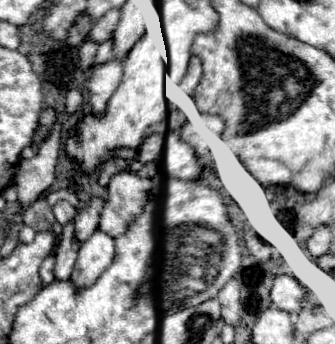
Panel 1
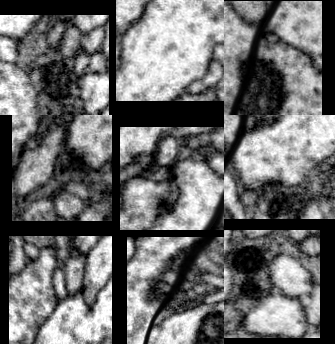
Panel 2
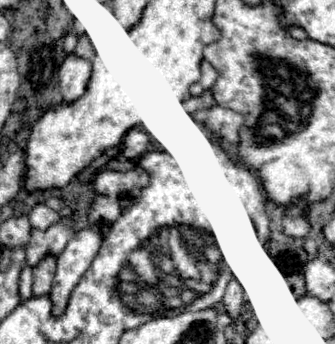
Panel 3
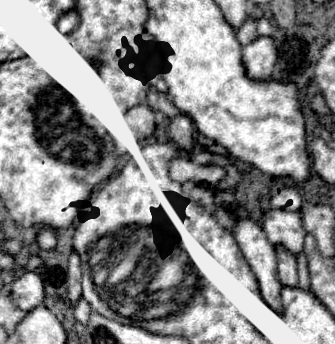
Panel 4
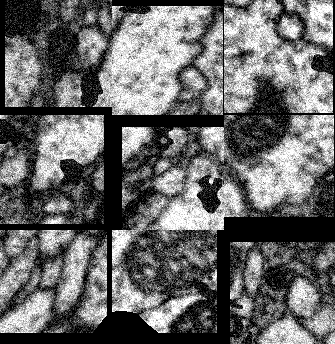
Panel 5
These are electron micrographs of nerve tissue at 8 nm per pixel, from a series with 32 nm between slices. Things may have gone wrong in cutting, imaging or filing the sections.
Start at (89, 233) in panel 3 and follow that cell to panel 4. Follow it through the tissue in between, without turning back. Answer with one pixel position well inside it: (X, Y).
(252, 244)

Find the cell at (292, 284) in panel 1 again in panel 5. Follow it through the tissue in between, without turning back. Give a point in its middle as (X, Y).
(302, 296)

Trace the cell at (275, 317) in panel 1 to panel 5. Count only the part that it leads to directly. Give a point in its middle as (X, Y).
(286, 340)

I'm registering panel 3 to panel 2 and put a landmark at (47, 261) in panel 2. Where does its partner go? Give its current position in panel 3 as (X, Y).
(18, 257)

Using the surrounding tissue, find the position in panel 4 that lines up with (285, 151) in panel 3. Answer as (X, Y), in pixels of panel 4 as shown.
(61, 169)

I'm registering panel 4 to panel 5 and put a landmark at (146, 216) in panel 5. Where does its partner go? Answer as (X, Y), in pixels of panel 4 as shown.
(205, 203)

